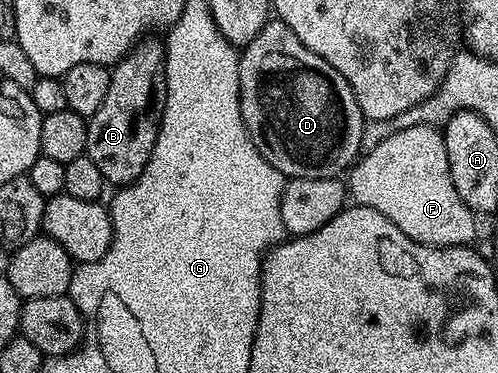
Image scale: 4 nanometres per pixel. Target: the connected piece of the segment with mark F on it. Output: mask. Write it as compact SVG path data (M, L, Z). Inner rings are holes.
M414 125L396 129L380 145L364 152L349 170L349 197L354 204L373 207L381 211L389 223L393 223L402 233L409 235L422 245L466 245L475 237L476 214L457 195L453 187L453 175L449 175L449 155L445 151L445 139L434 125ZM383 161L383 169L375 169L375 164Z

